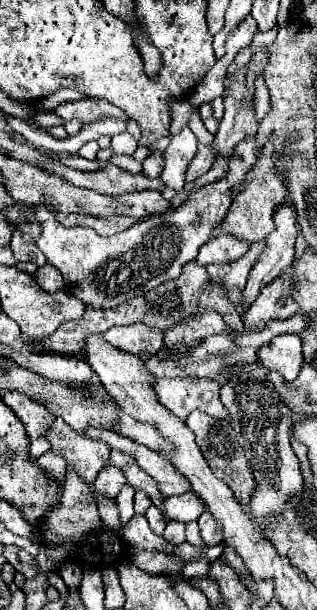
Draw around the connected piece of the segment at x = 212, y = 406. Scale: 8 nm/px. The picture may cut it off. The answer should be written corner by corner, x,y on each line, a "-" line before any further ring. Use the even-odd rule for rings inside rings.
156,378
154,390
158,402
178,416
186,420
192,410
202,410
212,418
228,418
220,402
220,384
214,380
186,380
182,378

